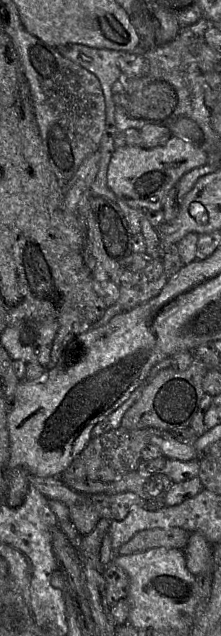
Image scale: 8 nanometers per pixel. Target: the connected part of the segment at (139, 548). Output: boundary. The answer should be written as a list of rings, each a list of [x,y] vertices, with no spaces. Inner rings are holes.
[[[178,527],[142,530],[123,544],[119,548],[118,554],[130,555],[158,547],[184,550],[190,535],[191,533]]]

